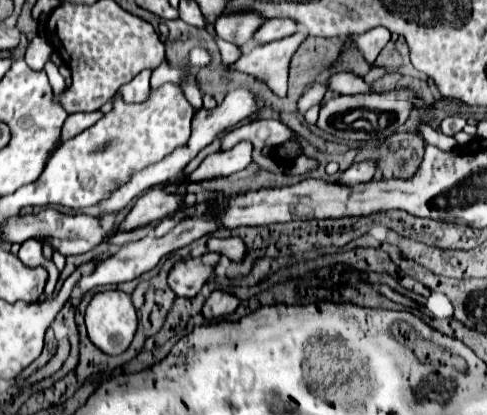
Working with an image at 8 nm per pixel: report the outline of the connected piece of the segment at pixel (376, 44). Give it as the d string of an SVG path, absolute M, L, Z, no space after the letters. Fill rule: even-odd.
M377 27L377 29L371 29L371 31L365 31L361 35L353 35L349 37L349 41L361 49L363 57L367 59L367 63L373 63L377 53L385 47L385 43L389 43L391 39L391 33L385 29L385 27Z

